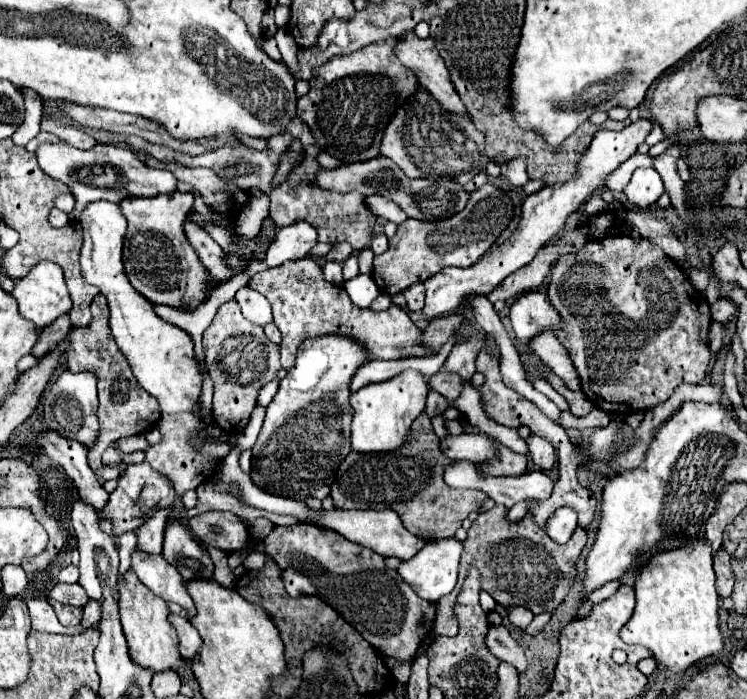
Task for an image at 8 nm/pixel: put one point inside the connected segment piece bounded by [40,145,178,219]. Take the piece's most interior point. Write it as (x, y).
(106, 172)

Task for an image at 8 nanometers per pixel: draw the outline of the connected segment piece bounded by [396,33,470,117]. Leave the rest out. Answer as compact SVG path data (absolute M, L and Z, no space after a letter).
M408 33L402 37L402 43L396 47L396 57L412 69L418 75L420 85L450 113L470 117L464 109L464 103L460 97L456 97L456 89L452 89L452 81L448 81L448 69L444 61L440 61L440 55L436 53L436 47L432 45L432 39L420 39L414 33Z

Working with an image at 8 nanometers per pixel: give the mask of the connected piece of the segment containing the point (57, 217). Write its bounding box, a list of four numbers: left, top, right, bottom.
[48,209,70,227]

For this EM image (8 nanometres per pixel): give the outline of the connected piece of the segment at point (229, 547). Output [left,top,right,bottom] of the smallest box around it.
[188,511,252,553]

